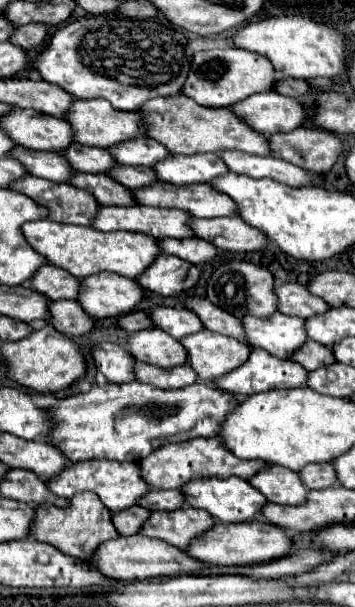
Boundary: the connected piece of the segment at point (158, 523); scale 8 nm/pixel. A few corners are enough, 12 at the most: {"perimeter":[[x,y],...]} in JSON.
{"perimeter":[[195,508],[151,512],[139,534],[187,548],[213,520]]}

